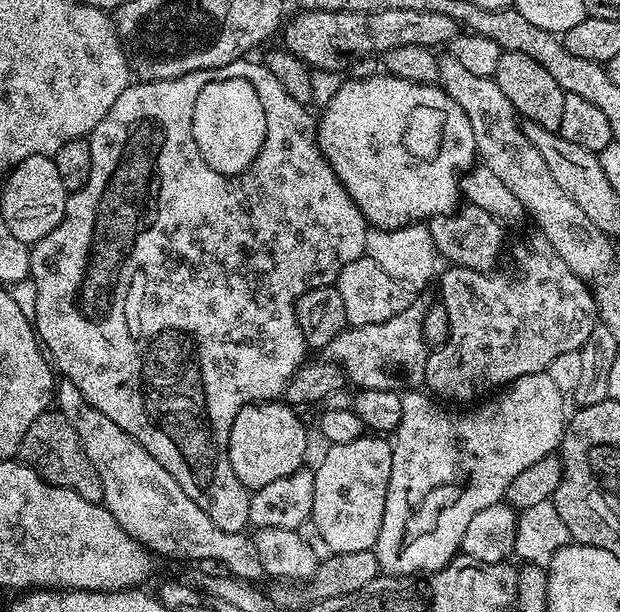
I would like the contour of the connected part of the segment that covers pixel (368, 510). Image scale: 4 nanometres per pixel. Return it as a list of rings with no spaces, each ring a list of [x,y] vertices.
[[[365,434],[352,442],[330,444],[326,449],[318,468],[313,469],[310,520],[320,538],[328,542],[331,553],[371,550],[380,534],[380,522],[384,522],[384,502],[394,453],[391,441],[378,434]]]

